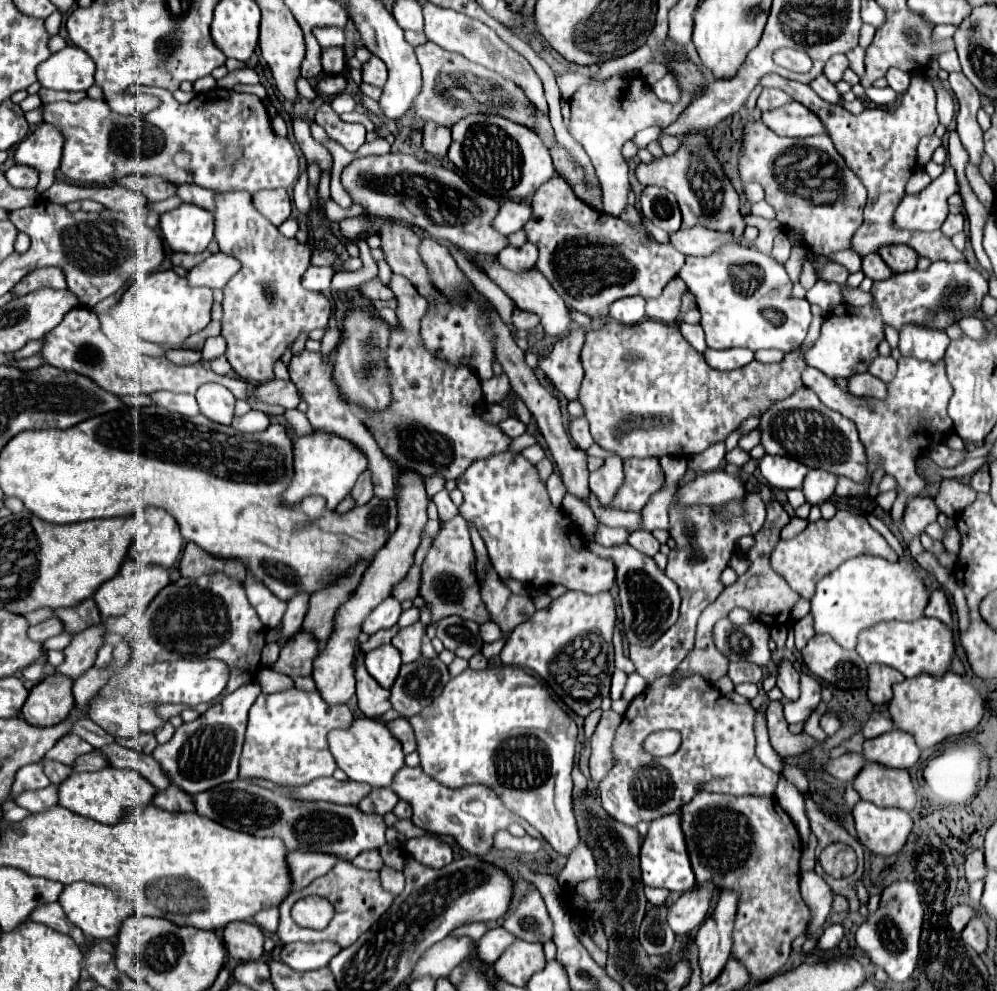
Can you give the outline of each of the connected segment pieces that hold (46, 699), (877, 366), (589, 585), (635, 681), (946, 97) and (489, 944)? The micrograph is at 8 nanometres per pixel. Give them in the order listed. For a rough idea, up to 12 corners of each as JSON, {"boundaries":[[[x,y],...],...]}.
{"boundaries":[[[72,678],[38,682],[22,708],[32,726],[54,726],[74,708]],[[878,356],[868,372],[884,384],[896,376],[896,360]],[[522,452],[472,462],[458,514],[500,578],[596,594],[614,562]],[[630,674],[622,698],[632,700],[644,690],[644,678]],[[944,90],[938,94],[938,118],[948,126],[954,118],[954,98]],[[492,928],[478,942],[478,956],[494,964],[516,936]]]}

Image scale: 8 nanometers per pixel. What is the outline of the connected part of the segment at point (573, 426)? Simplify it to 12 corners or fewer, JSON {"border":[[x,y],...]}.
{"border":[[584,416],[570,418],[568,430],[582,450],[594,442]]}

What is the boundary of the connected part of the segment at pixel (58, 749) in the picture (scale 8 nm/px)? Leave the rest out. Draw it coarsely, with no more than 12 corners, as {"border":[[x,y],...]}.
{"border":[[68,734],[60,738],[48,760],[74,766],[78,756],[92,752],[86,740]]}

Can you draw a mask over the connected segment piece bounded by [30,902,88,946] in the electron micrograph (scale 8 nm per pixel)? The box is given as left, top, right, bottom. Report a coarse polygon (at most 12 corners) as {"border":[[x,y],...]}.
{"border":[[58,902],[40,904],[32,910],[32,922],[46,924],[68,934],[78,946],[88,940],[66,918]]}

